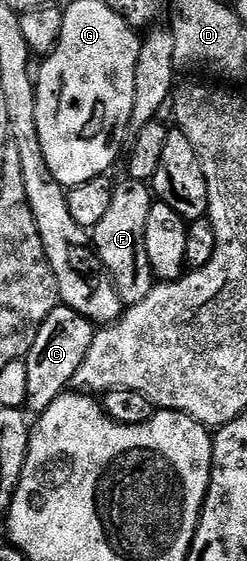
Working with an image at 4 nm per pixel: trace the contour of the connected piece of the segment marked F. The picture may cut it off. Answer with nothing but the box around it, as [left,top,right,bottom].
[93,178,153,304]

